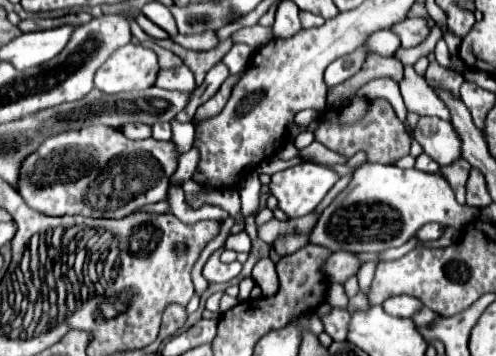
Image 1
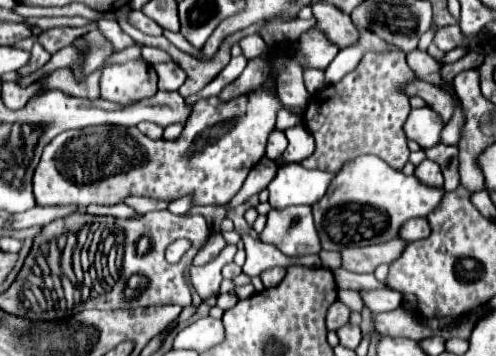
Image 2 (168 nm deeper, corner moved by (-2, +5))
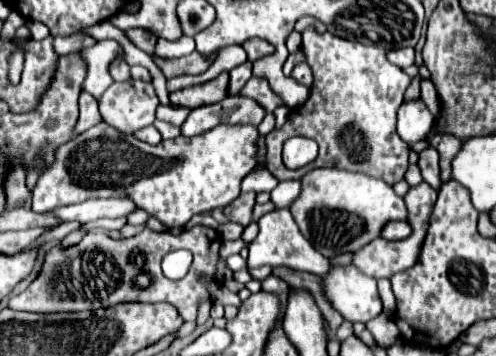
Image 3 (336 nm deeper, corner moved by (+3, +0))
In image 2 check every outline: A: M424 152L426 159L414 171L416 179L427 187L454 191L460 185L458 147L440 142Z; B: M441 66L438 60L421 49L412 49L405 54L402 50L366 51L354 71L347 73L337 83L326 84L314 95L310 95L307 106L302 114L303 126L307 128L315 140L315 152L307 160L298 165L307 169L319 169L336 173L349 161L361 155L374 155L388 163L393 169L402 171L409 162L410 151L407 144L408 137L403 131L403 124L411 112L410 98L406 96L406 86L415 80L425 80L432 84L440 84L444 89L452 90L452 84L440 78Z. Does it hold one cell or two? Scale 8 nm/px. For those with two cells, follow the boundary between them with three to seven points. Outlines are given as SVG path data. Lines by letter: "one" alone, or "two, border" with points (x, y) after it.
A: two, border (426, 159), (432, 160), (440, 169), (443, 187)
B: two, border (406, 54), (406, 62), (418, 79)

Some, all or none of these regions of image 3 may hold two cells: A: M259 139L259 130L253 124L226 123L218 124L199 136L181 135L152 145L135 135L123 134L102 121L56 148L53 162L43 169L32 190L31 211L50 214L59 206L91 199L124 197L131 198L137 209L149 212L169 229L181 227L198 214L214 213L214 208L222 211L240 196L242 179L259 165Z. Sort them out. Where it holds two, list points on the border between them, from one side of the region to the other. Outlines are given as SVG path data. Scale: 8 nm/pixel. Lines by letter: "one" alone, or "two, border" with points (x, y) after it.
A: one

